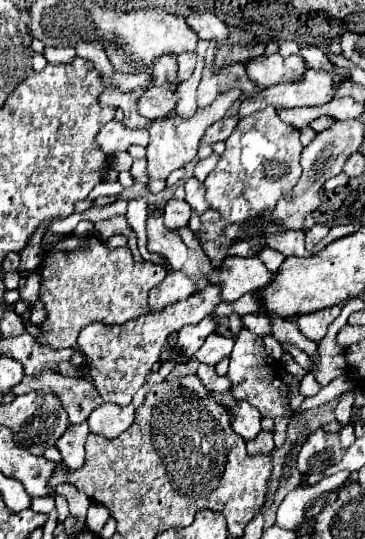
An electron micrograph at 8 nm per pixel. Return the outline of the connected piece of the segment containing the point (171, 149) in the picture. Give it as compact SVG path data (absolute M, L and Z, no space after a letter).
M232 89L232 91L228 91L228 93L222 93L210 107L206 107L206 109L202 109L202 111L196 111L196 115L194 117L190 117L190 119L180 119L180 117L176 117L176 115L170 115L170 117L166 117L166 119L156 119L154 123L152 123L152 127L150 127L150 145L146 147L146 157L148 157L148 167L146 167L146 171L148 171L148 177L150 179L168 179L168 175L172 173L172 171L176 171L176 169L182 169L184 165L188 165L194 157L196 157L196 151L198 151L198 143L200 143L200 139L202 139L202 135L206 133L206 129L214 123L214 121L218 121L218 119L222 119L222 115L226 113L226 109L238 99L242 95L242 91L238 91L238 89Z

